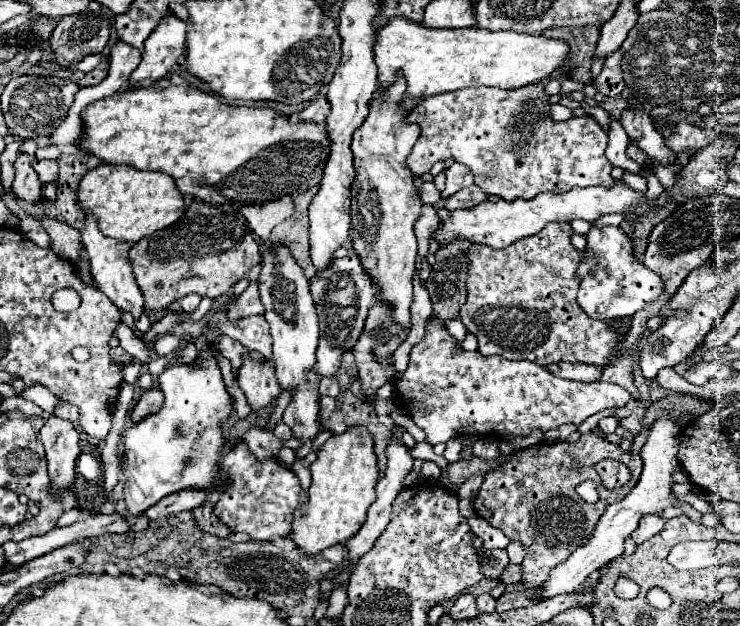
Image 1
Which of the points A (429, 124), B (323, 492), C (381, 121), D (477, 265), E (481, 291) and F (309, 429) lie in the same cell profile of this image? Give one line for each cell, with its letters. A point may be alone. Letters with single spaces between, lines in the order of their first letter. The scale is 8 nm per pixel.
A
B
C
D E
F

